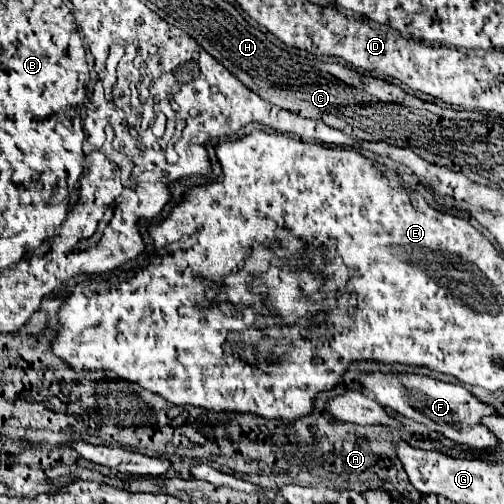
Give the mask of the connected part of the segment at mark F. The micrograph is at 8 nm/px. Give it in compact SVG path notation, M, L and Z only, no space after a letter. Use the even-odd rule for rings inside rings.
M360 372L358 382L364 392L374 394L376 402L384 408L392 408L394 412L402 414L404 418L410 418L414 422L426 424L428 428L442 432L446 438L468 446L472 450L488 450L498 444L496 436L482 426L480 418L494 414L494 408L480 402L476 396L472 396L464 386L446 384L440 380L434 380L430 376L422 374L406 374L406 372Z

